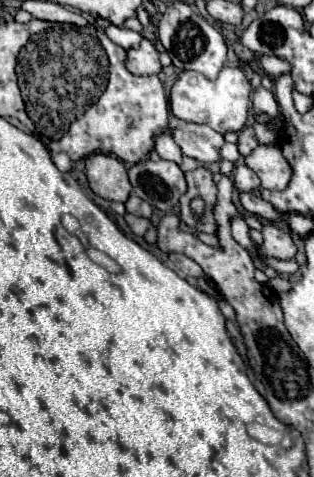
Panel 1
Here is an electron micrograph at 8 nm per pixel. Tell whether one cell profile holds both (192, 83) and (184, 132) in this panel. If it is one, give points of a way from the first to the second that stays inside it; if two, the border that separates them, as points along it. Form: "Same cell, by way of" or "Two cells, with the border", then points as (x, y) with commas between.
Two cells, with the border (181, 122), (205, 124), (211, 127), (211, 129), (215, 129), (217, 133), (221, 133), (221, 135), (224, 136)

